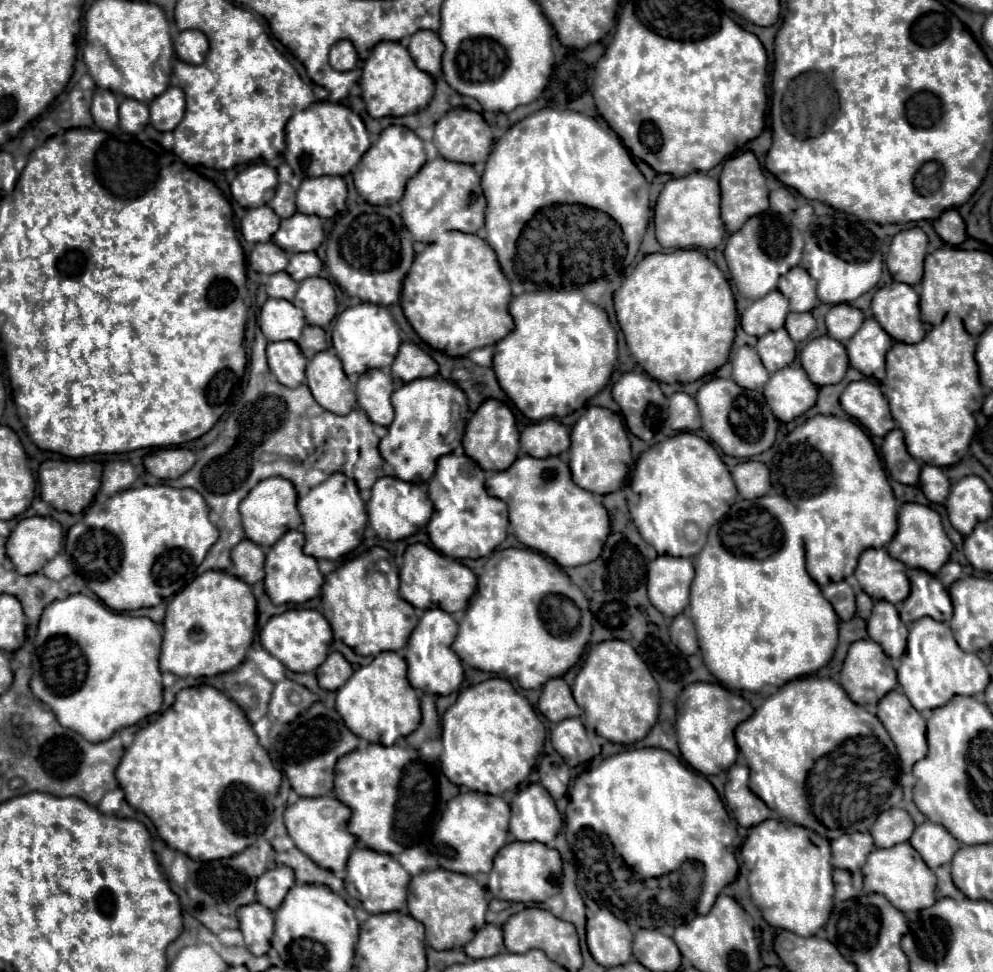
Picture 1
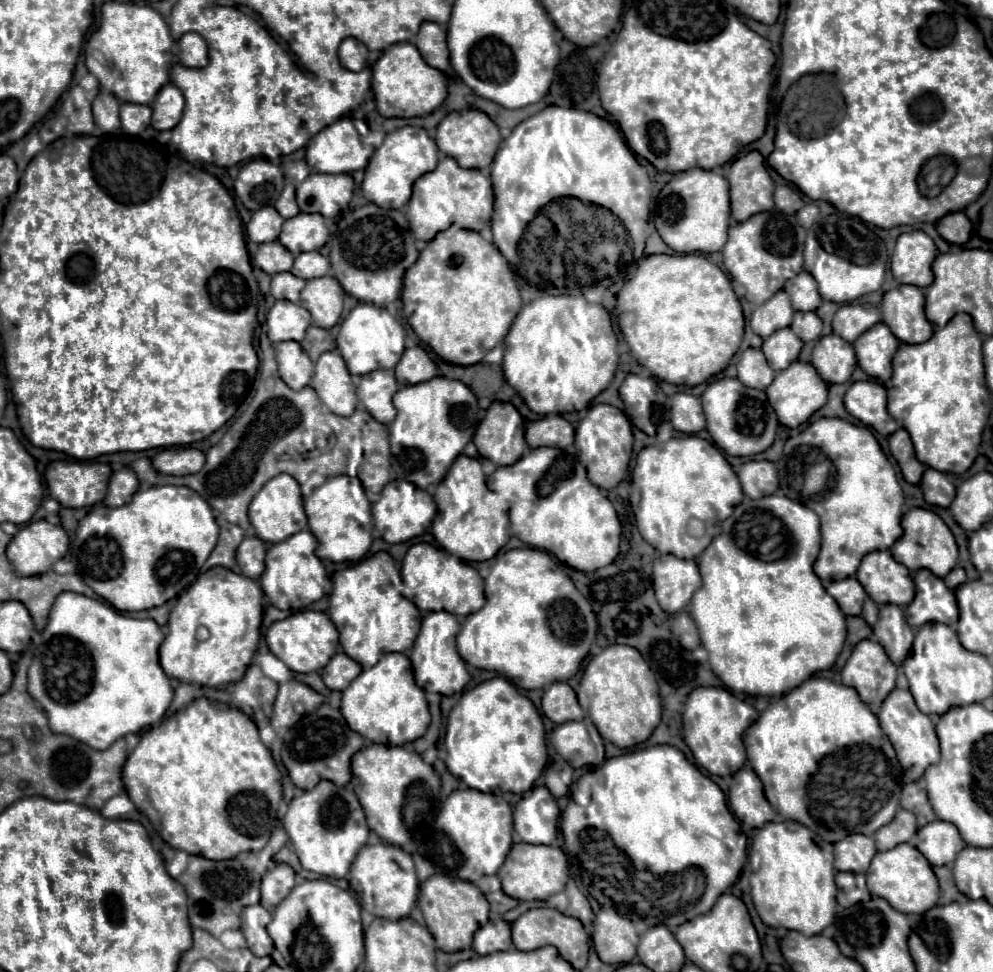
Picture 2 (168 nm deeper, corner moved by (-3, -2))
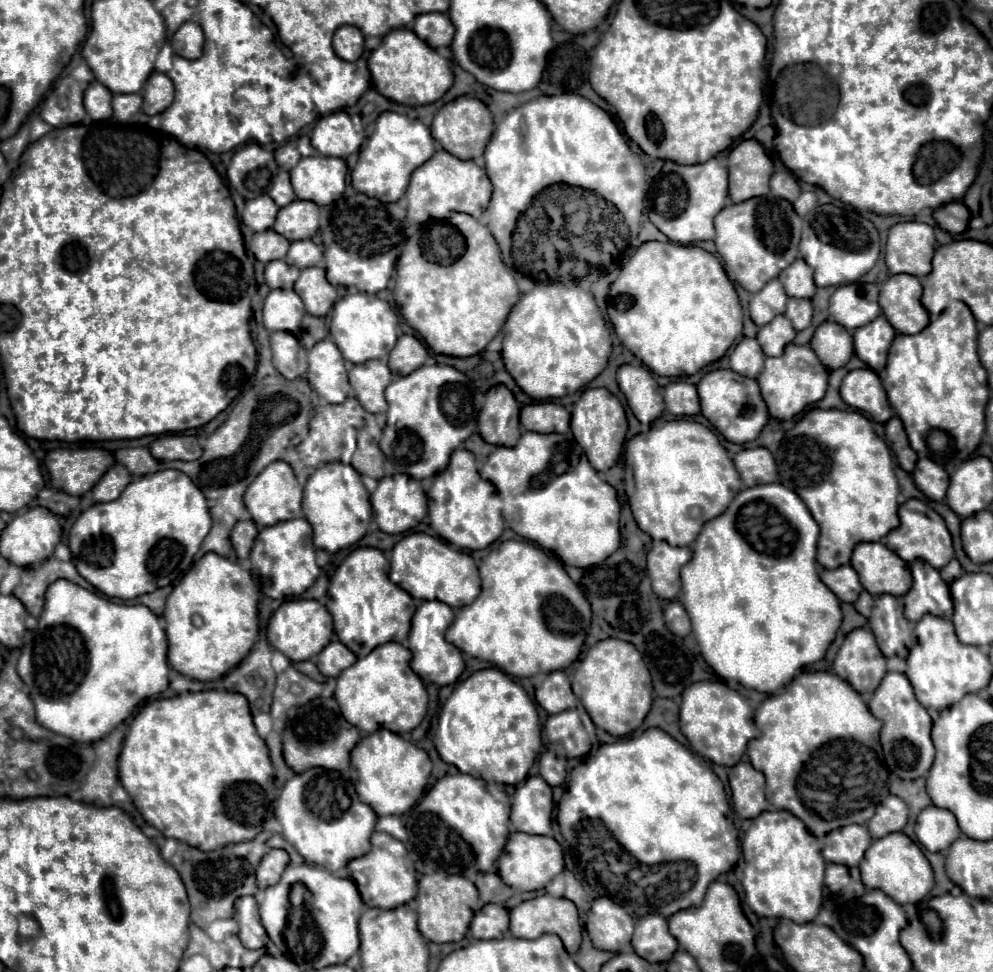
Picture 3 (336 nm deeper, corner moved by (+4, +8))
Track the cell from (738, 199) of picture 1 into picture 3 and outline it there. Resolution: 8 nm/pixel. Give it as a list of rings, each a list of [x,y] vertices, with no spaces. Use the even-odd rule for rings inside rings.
[[[742,140],[728,156],[730,200],[740,204],[748,198],[766,196],[770,192],[768,182],[772,170],[772,160],[768,158],[762,144],[756,140]]]

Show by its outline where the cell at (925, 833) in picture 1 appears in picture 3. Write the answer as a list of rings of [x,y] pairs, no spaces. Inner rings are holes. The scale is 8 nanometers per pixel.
[[[928,806],[918,814],[916,820],[916,838],[928,852],[944,852],[958,836],[960,828],[952,812]]]

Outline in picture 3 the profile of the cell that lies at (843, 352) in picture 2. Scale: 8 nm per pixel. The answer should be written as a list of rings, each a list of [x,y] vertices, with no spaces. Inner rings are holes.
[[[822,322],[810,340],[810,348],[828,370],[836,370],[842,368],[854,352],[852,334],[836,322]]]

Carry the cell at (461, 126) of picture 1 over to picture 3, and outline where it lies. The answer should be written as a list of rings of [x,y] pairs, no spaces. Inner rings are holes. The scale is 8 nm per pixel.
[[[460,96],[444,104],[432,122],[432,138],[440,142],[446,152],[450,152],[460,160],[480,158],[492,136],[492,130],[494,130],[494,122],[490,110],[478,98],[468,98],[468,96]]]

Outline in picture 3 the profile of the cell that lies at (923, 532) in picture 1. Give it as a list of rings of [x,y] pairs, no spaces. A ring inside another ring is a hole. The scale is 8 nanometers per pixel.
[[[908,500],[898,508],[898,516],[900,516],[900,526],[886,536],[886,546],[892,548],[892,552],[896,552],[902,560],[906,562],[926,560],[934,568],[942,568],[954,558],[952,538],[944,524],[944,518],[938,512],[934,512],[930,506],[926,506],[922,500]]]

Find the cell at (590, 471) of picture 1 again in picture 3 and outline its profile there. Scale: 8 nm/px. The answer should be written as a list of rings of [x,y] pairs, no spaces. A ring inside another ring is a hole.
[[[606,388],[584,390],[580,400],[574,404],[570,428],[572,428],[574,440],[582,446],[582,450],[588,456],[594,470],[606,472],[616,464],[616,460],[622,452],[622,446],[624,446],[624,440],[626,440],[628,422],[626,422],[624,408],[614,394],[610,394]]]

